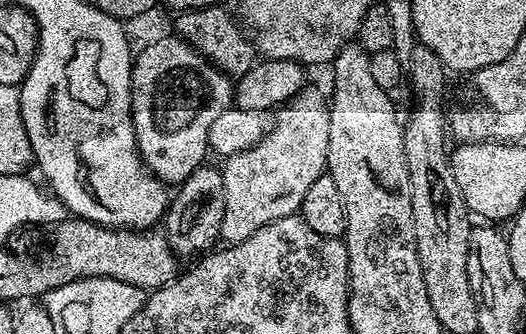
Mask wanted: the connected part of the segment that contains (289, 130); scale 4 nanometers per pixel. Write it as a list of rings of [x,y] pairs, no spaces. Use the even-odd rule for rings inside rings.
[[[307,86],[296,92],[282,108],[274,113],[271,129],[267,131],[261,142],[257,142],[257,146],[249,150],[241,150],[241,154],[233,154],[222,161],[225,214],[221,218],[219,234],[228,245],[241,243],[257,230],[261,230],[261,226],[269,226],[281,218],[296,215],[309,186],[313,186],[313,182],[317,182],[317,178],[324,175],[329,154],[331,110],[324,93],[322,96],[317,89],[311,87]]]

